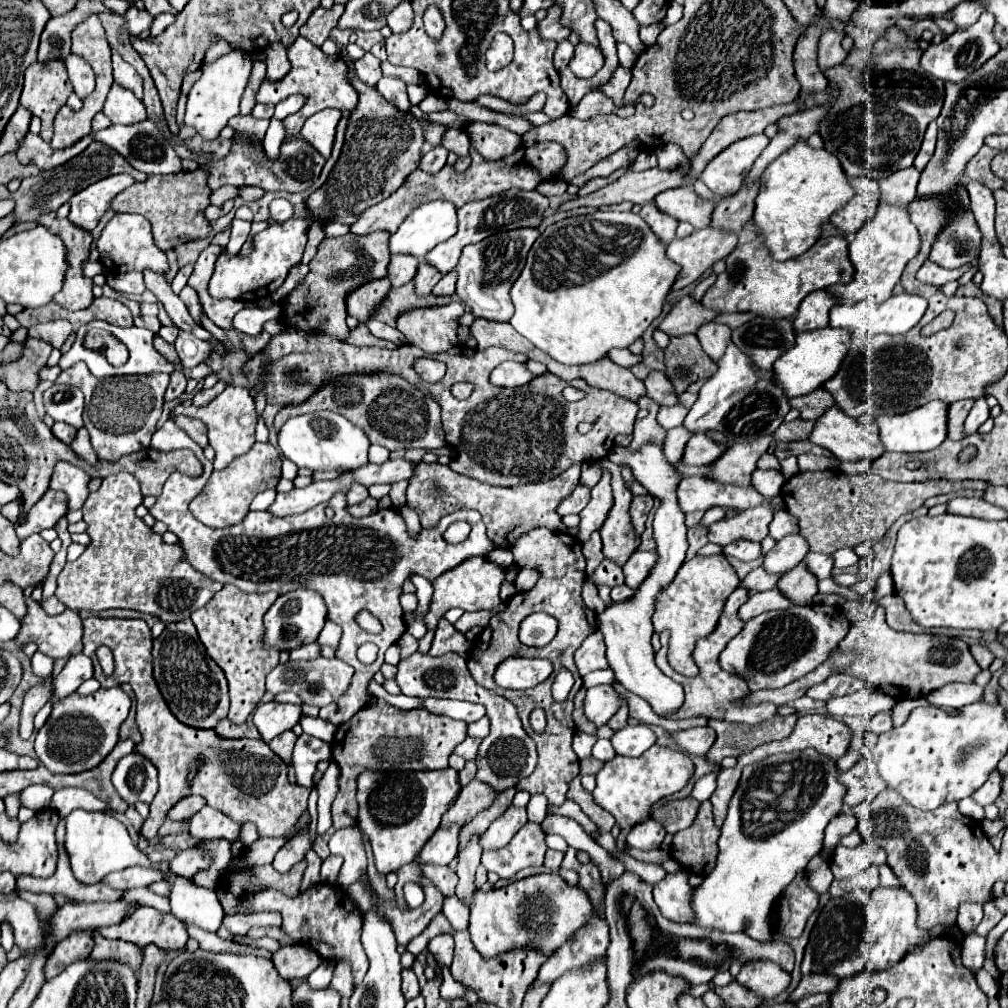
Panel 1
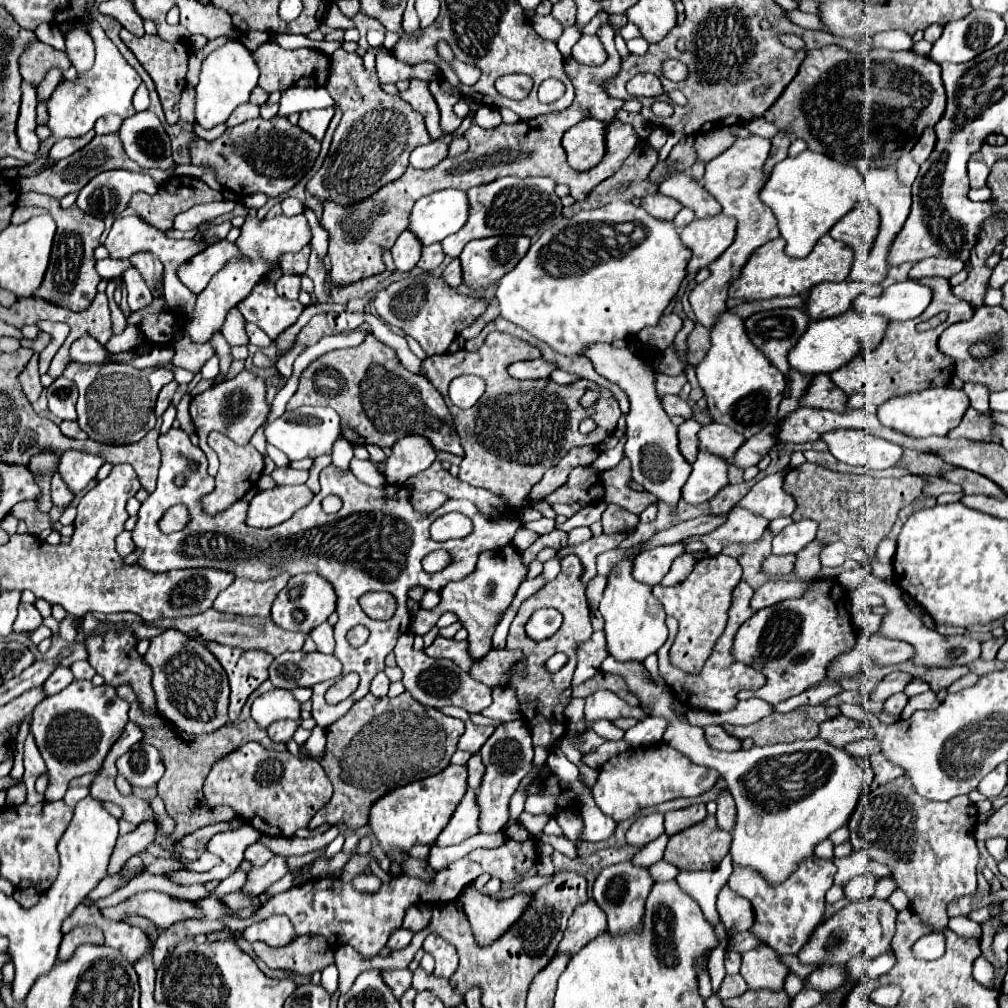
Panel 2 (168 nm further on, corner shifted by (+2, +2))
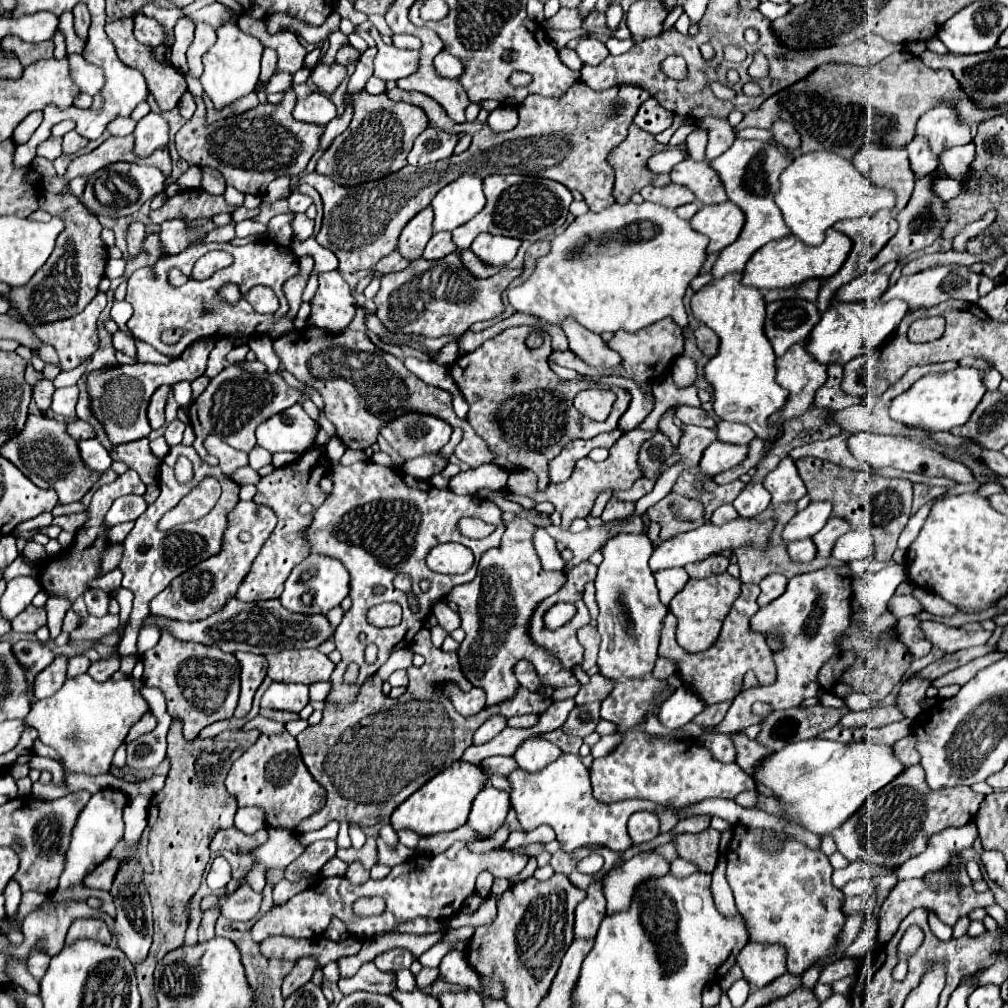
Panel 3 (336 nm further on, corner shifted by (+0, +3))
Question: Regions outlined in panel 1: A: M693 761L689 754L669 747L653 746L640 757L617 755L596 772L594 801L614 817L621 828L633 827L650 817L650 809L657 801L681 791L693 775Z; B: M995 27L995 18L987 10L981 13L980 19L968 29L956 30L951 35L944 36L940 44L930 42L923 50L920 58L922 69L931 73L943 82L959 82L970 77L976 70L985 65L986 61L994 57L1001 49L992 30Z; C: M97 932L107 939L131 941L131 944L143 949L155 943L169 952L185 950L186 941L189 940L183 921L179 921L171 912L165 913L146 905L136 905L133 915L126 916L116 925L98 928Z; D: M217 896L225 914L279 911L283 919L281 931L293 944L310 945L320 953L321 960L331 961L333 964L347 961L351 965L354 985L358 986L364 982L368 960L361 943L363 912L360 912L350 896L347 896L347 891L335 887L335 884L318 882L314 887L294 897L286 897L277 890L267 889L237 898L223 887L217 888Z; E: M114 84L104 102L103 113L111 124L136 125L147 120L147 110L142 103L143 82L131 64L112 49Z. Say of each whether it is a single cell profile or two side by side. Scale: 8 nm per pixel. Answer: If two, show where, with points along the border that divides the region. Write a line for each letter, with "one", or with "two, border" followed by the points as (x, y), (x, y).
A: one
B: one
C: one
D: one
E: two, border (114, 83), (119, 83), (128, 88), (141, 100)

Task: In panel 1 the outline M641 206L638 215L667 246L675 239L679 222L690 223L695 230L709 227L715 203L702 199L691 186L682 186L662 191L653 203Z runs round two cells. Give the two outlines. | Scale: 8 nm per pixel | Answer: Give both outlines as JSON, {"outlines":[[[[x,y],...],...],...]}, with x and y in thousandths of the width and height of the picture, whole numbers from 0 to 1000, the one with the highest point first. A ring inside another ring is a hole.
{"outlines":[[[[686,185],[657,189],[650,195],[649,204],[673,220],[685,221],[689,228],[703,225],[709,201],[692,194]]],[[[641,201],[636,204],[637,207],[635,207],[633,213],[645,224],[645,228],[649,230],[653,238],[659,244],[662,244],[670,237],[673,218],[656,210],[648,201]]]]}

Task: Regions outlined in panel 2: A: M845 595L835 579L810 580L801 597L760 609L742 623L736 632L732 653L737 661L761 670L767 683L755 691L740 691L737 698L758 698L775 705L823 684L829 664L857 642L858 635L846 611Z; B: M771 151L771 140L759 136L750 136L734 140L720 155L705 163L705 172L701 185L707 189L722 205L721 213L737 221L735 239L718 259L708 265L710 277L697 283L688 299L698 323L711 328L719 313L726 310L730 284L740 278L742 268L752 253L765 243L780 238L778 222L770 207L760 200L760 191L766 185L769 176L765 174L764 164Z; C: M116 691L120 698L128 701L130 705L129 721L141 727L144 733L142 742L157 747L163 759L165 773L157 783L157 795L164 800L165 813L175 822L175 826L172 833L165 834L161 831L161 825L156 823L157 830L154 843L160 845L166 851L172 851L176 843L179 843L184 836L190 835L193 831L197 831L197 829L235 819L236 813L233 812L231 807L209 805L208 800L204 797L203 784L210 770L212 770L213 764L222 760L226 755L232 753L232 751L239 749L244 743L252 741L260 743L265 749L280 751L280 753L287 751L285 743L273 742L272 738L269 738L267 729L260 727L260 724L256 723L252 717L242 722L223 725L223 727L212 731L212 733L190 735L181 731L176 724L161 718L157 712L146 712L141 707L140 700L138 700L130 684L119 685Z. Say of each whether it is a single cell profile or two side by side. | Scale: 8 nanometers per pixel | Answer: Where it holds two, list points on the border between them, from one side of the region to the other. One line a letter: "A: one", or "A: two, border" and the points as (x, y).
A: one
B: one
C: one

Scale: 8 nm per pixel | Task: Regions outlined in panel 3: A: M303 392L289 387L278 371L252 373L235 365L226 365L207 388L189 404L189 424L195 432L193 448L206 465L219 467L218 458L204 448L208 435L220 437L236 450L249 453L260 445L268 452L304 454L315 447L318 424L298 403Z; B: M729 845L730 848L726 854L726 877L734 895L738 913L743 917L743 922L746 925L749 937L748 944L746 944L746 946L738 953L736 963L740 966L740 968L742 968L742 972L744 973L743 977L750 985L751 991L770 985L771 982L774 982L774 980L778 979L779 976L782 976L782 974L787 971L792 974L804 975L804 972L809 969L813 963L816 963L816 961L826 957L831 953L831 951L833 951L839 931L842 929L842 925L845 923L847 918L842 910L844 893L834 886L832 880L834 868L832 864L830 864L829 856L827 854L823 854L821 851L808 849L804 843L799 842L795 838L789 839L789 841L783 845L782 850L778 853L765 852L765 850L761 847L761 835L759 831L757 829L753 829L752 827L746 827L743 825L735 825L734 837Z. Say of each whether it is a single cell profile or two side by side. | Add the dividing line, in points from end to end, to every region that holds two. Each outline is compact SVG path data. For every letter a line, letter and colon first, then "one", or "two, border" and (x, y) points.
A: two, border (297, 403), (268, 417), (255, 429), (254, 435), (257, 444)
B: two, border (749, 942), (755, 941), (780, 945), (785, 950), (787, 970)

